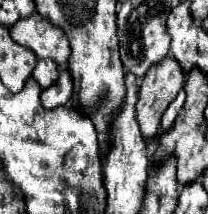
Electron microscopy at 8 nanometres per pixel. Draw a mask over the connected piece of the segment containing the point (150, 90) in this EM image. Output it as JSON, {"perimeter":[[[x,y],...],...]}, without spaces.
{"perimeter":[[[166,56],[158,66],[152,66],[152,70],[146,72],[146,76],[142,78],[142,84],[140,84],[140,92],[138,92],[138,102],[136,102],[136,118],[138,118],[138,124],[140,124],[140,130],[142,130],[142,136],[146,140],[152,140],[156,138],[158,130],[160,130],[160,116],[162,116],[162,130],[170,130],[178,112],[182,110],[184,106],[184,100],[186,100],[186,94],[182,90],[184,86],[184,78],[186,74],[182,74],[182,68],[178,66],[178,62],[174,62],[172,56]]]}

